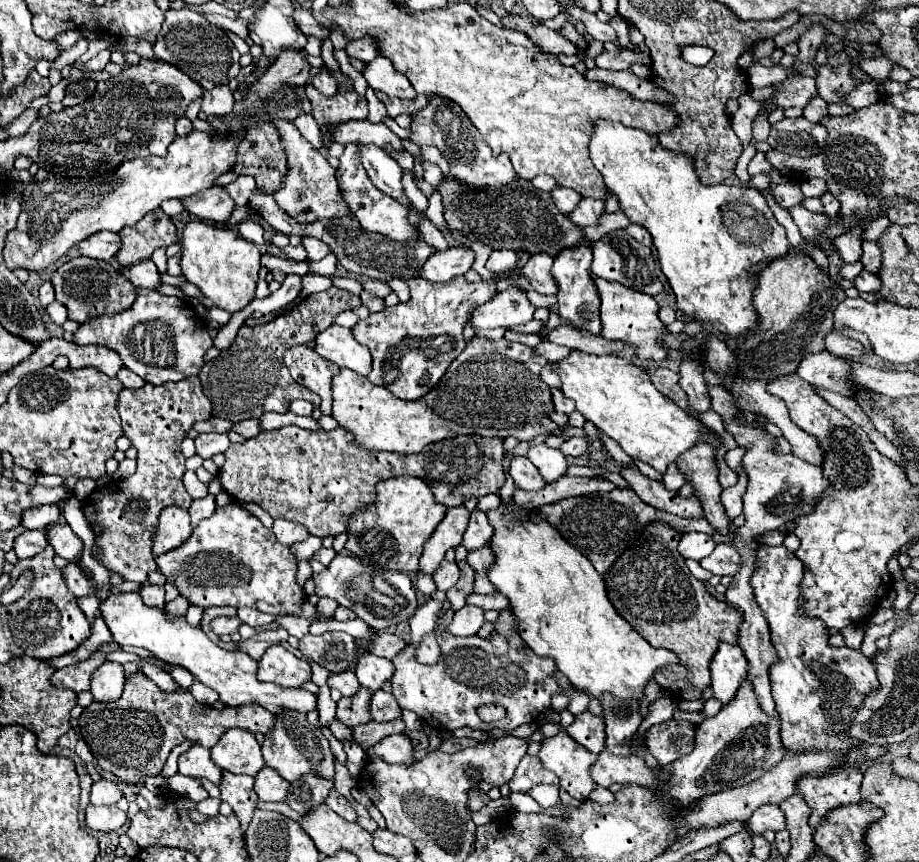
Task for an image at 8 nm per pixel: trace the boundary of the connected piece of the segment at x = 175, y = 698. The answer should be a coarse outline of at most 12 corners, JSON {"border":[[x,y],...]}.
{"border":[[138,672],[120,700],[92,702],[78,730],[128,784],[162,772],[184,740],[268,734],[257,704],[214,710]]}

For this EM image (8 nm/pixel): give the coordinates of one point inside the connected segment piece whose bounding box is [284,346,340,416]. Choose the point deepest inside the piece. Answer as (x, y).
(307, 368)

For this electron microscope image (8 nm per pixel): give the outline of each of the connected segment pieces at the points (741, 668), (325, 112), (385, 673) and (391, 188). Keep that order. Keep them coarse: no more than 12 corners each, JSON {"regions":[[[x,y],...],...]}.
{"regions":[[[722,644],[710,664],[712,698],[734,700],[746,678],[738,646]],[[306,86],[324,150],[334,142],[334,126],[368,116],[366,98],[354,90],[334,98]],[[376,630],[356,638],[356,676],[372,692],[392,678],[394,666],[374,656],[368,646]],[[376,146],[360,158],[374,186],[412,206],[402,186],[402,168]]]}

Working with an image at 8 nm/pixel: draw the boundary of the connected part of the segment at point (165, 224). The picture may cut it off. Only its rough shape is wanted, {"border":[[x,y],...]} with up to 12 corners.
{"border":[[162,208],[122,230],[114,264],[130,268],[178,242]]}

